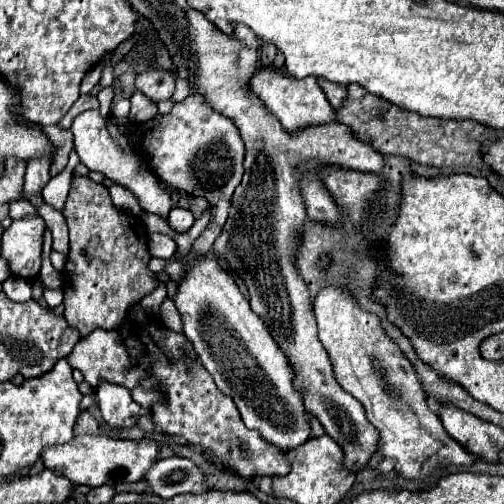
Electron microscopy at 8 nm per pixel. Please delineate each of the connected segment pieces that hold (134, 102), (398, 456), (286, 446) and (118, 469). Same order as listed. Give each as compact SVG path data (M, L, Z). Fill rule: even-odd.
M135 92L131 96L131 114L129 114L129 120L145 122L145 120L151 120L155 114L157 114L157 106L155 106L153 100L141 96L141 92Z
M327 286L315 298L315 318L319 340L329 352L337 382L363 404L367 420L381 432L379 452L397 462L395 472L405 478L425 480L435 468L449 464L463 466L479 460L445 432L437 412L427 402L411 362L385 336L375 314L361 310L349 292Z
M193 250L187 256L185 276L177 286L173 302L199 362L213 376L217 388L233 398L247 428L259 430L265 440L285 452L305 444L311 438L311 414L303 404L303 394L293 386L289 358L275 344L261 316L251 310L233 276L215 258L193 258Z
M79 434L65 444L53 444L41 452L41 462L47 470L59 476L69 476L73 484L85 486L115 486L119 482L139 482L147 470L157 462L157 444L153 440L115 440L107 436Z

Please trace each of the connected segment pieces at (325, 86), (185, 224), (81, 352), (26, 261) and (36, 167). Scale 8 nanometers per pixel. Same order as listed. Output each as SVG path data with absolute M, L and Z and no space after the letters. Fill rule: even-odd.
M319 80L321 84L321 90L325 92L327 100L331 102L333 108L341 108L343 100L345 100L345 94L347 94L347 86L345 84L333 84L329 80Z
M173 208L169 212L169 226L175 232L187 232L193 226L193 222L195 222L195 218L193 218L191 210L187 210L187 208Z
M95 328L89 336L83 336L75 344L75 348L67 356L67 360L69 360L69 366L73 370L79 370L85 376L85 382L91 388L97 388L97 384L101 384L101 380L109 380L109 382L115 382L115 384L121 384L121 386L133 390L133 388L139 386L139 380L145 378L145 372L141 368L131 366L129 352L125 348L123 340L119 338L119 332L117 330L105 332L103 328Z
M39 214L23 216L3 232L1 256L9 262L13 274L33 278L41 270L43 250L43 222Z
M29 160L25 172L25 192L41 192L49 182L49 160Z

